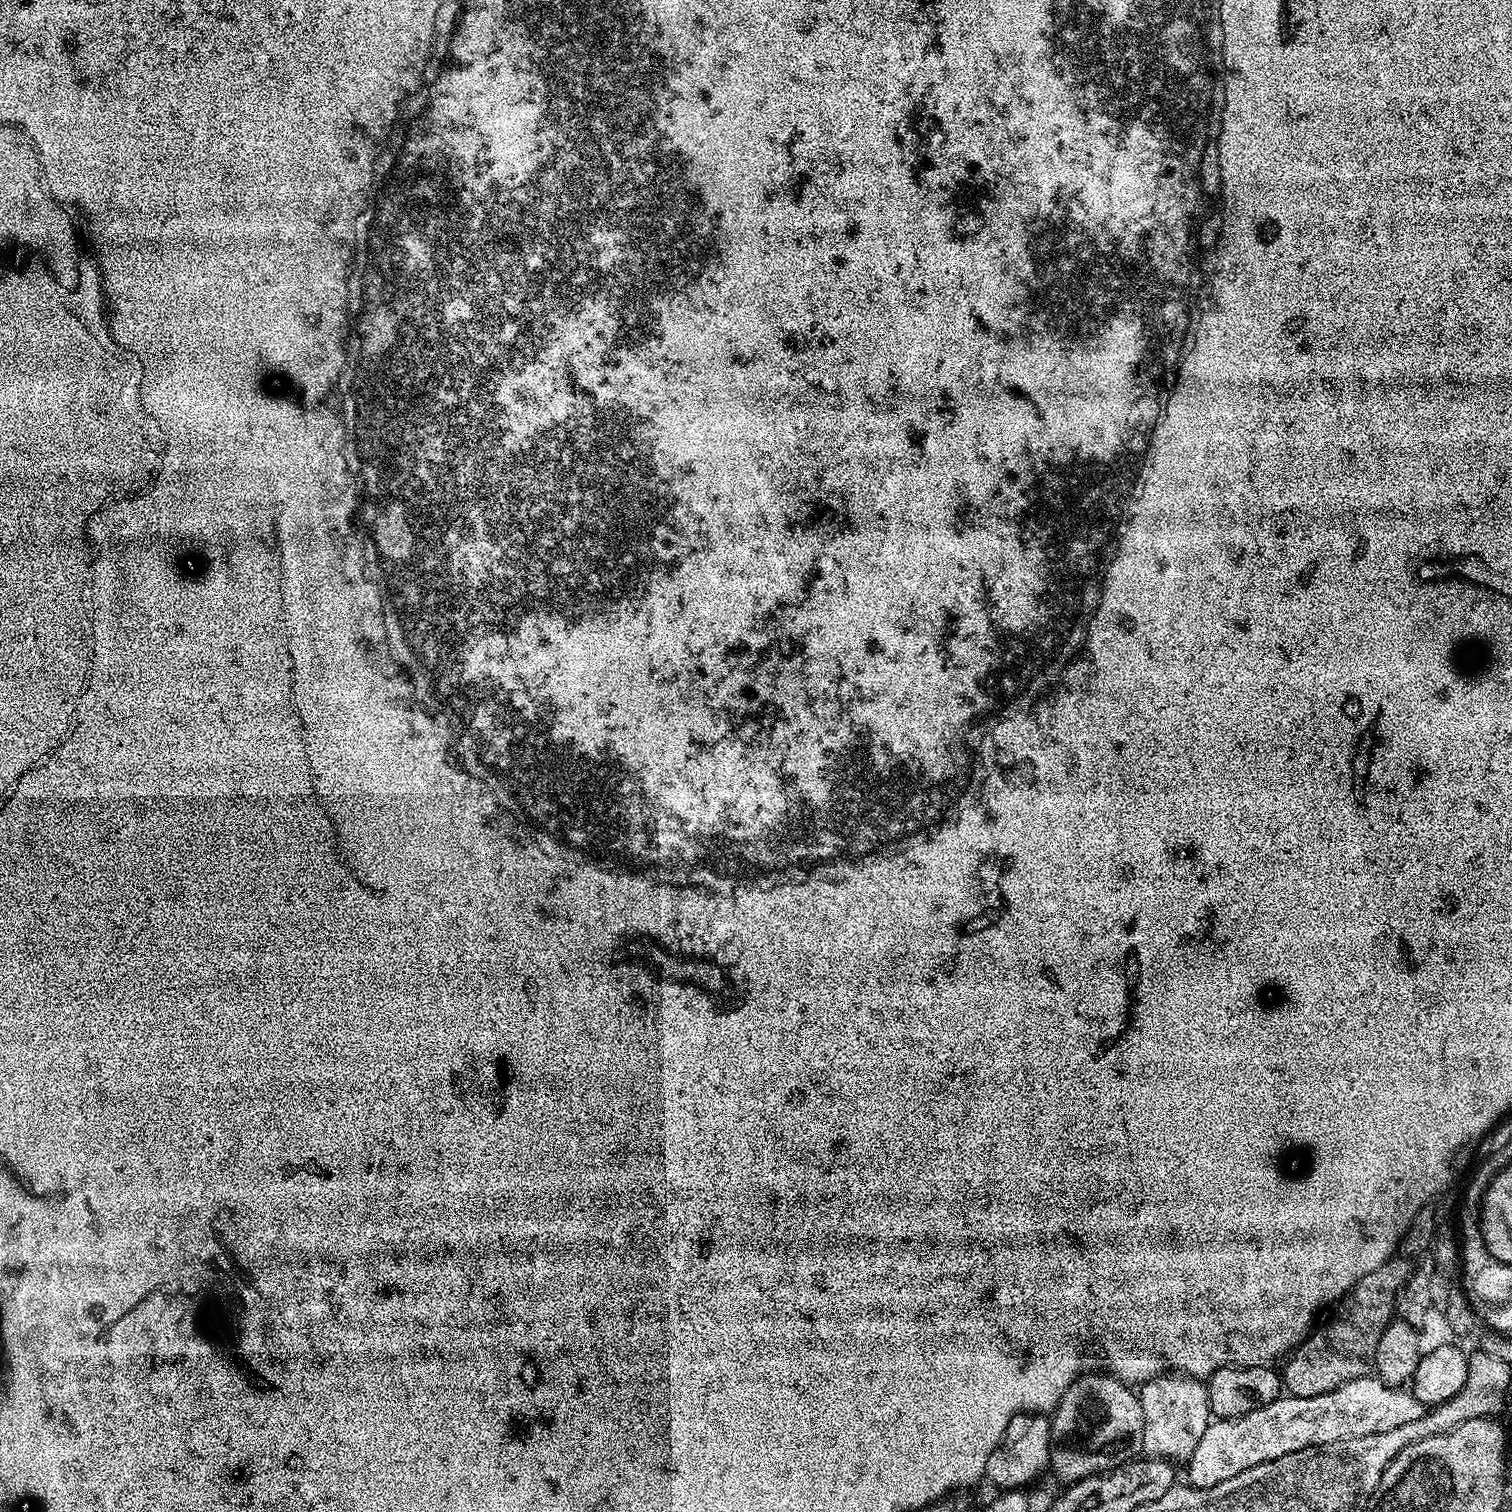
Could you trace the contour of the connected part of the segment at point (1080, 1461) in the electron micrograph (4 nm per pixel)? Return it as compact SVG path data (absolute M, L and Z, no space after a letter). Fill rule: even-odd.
M1103 1370L1095 1371L1077 1376L1050 1416L1053 1437L1064 1436L1060 1448L1058 1444L1049 1451L1050 1472L1068 1486L1127 1463L1143 1446L1139 1395L1118 1377Z

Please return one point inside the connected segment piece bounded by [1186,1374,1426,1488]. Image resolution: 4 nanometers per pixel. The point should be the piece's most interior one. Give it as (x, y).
(1230, 1446)

